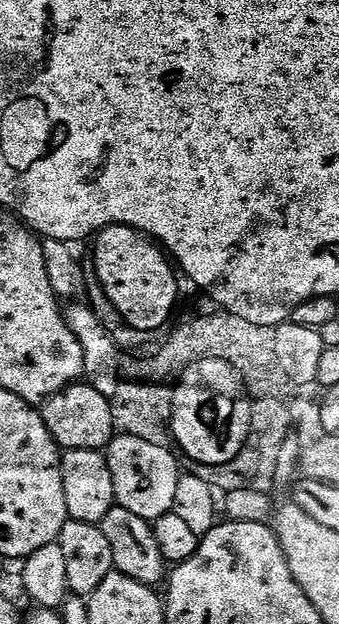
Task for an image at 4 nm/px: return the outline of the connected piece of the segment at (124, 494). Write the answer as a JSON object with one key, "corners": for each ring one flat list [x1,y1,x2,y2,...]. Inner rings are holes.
{"corners":[[119,434,112,439,105,449,105,455,113,474,113,490,118,507,148,522,154,522,174,509,181,464,178,459,175,461,176,453,171,451,170,447,154,445,133,436]]}

